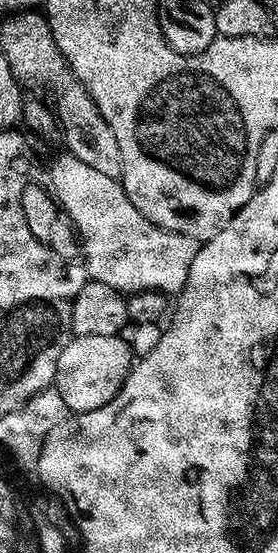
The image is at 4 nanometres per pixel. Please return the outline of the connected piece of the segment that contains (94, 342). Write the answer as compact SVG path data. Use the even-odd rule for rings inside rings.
M120 334L111 335L87 335L70 338L67 347L63 349L56 365L56 379L54 384L56 389L63 396L66 408L73 413L86 413L110 402L112 398L121 390L127 375L132 369L135 355L130 342Z

